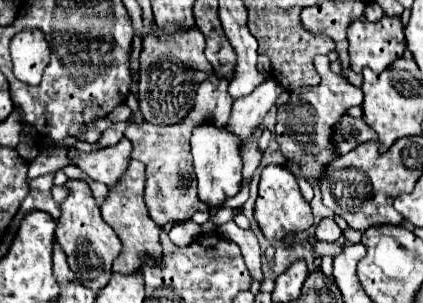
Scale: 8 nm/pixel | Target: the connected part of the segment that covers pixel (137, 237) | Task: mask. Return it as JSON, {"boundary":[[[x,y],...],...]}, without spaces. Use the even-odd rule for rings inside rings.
{"boundary":[[[132,160],[126,176],[122,176],[114,192],[108,192],[108,198],[100,208],[104,222],[110,224],[110,228],[118,234],[124,246],[122,254],[112,264],[112,270],[118,274],[136,274],[142,270],[146,262],[162,264],[164,252],[160,244],[160,226],[150,218],[148,208],[144,204],[144,184],[146,184],[146,166],[138,160]]]}

